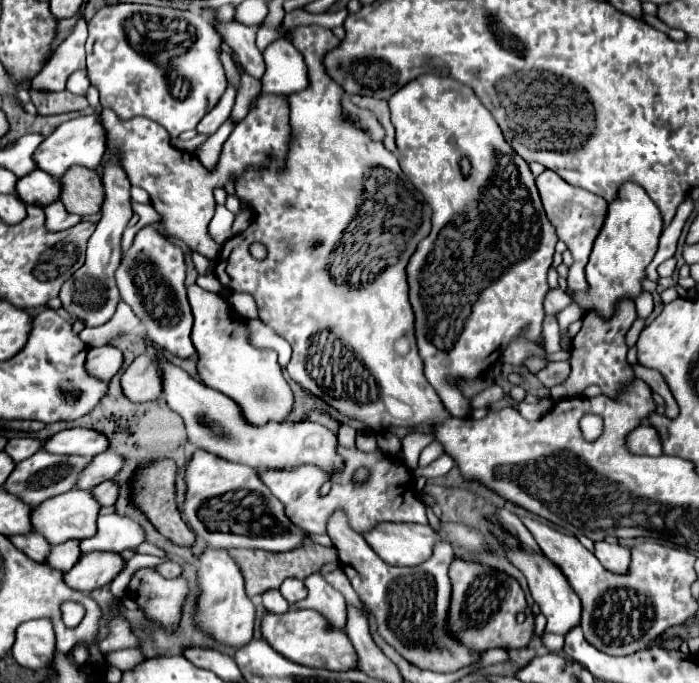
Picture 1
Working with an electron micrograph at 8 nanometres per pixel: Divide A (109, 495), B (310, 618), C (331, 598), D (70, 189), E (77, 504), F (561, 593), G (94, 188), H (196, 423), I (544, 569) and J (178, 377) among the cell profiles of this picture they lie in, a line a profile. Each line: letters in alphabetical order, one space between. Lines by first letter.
A
B
C
D G
E
F I
H J

